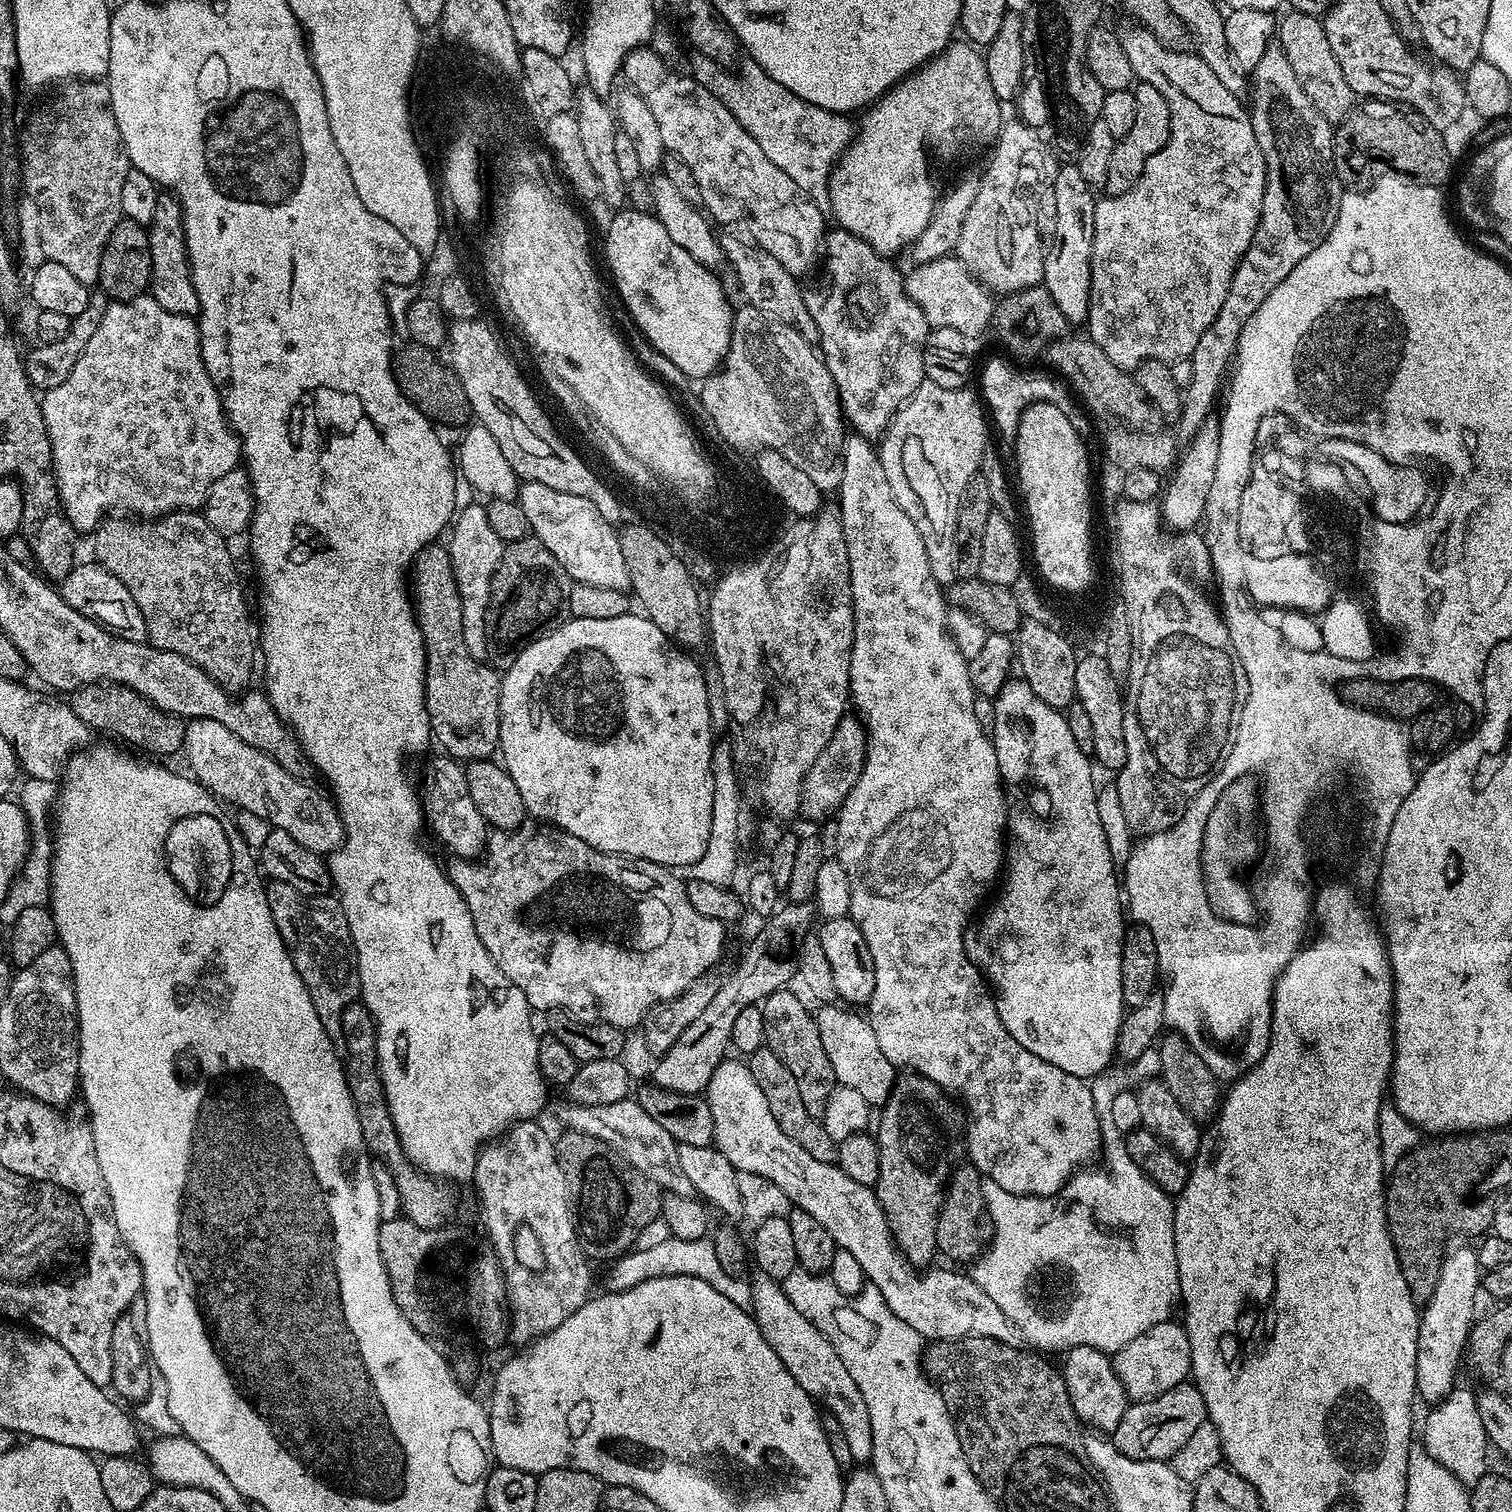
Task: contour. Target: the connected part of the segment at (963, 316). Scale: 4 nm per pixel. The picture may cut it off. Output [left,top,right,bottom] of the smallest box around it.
[904,254,994,338]

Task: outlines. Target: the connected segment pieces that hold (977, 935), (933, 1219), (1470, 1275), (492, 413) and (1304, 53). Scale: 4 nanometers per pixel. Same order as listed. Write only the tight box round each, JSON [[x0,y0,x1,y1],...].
[[964,678,1126,1081],[874,1071,966,1266],[1416,1242,1482,1406],[446,318,620,526],[1278,11,1354,126]]

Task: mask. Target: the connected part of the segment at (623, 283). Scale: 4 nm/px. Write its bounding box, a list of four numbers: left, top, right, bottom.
[604,210,734,382]

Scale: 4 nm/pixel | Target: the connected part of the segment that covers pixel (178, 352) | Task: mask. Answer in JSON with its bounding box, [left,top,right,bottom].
[40,294,241,533]

